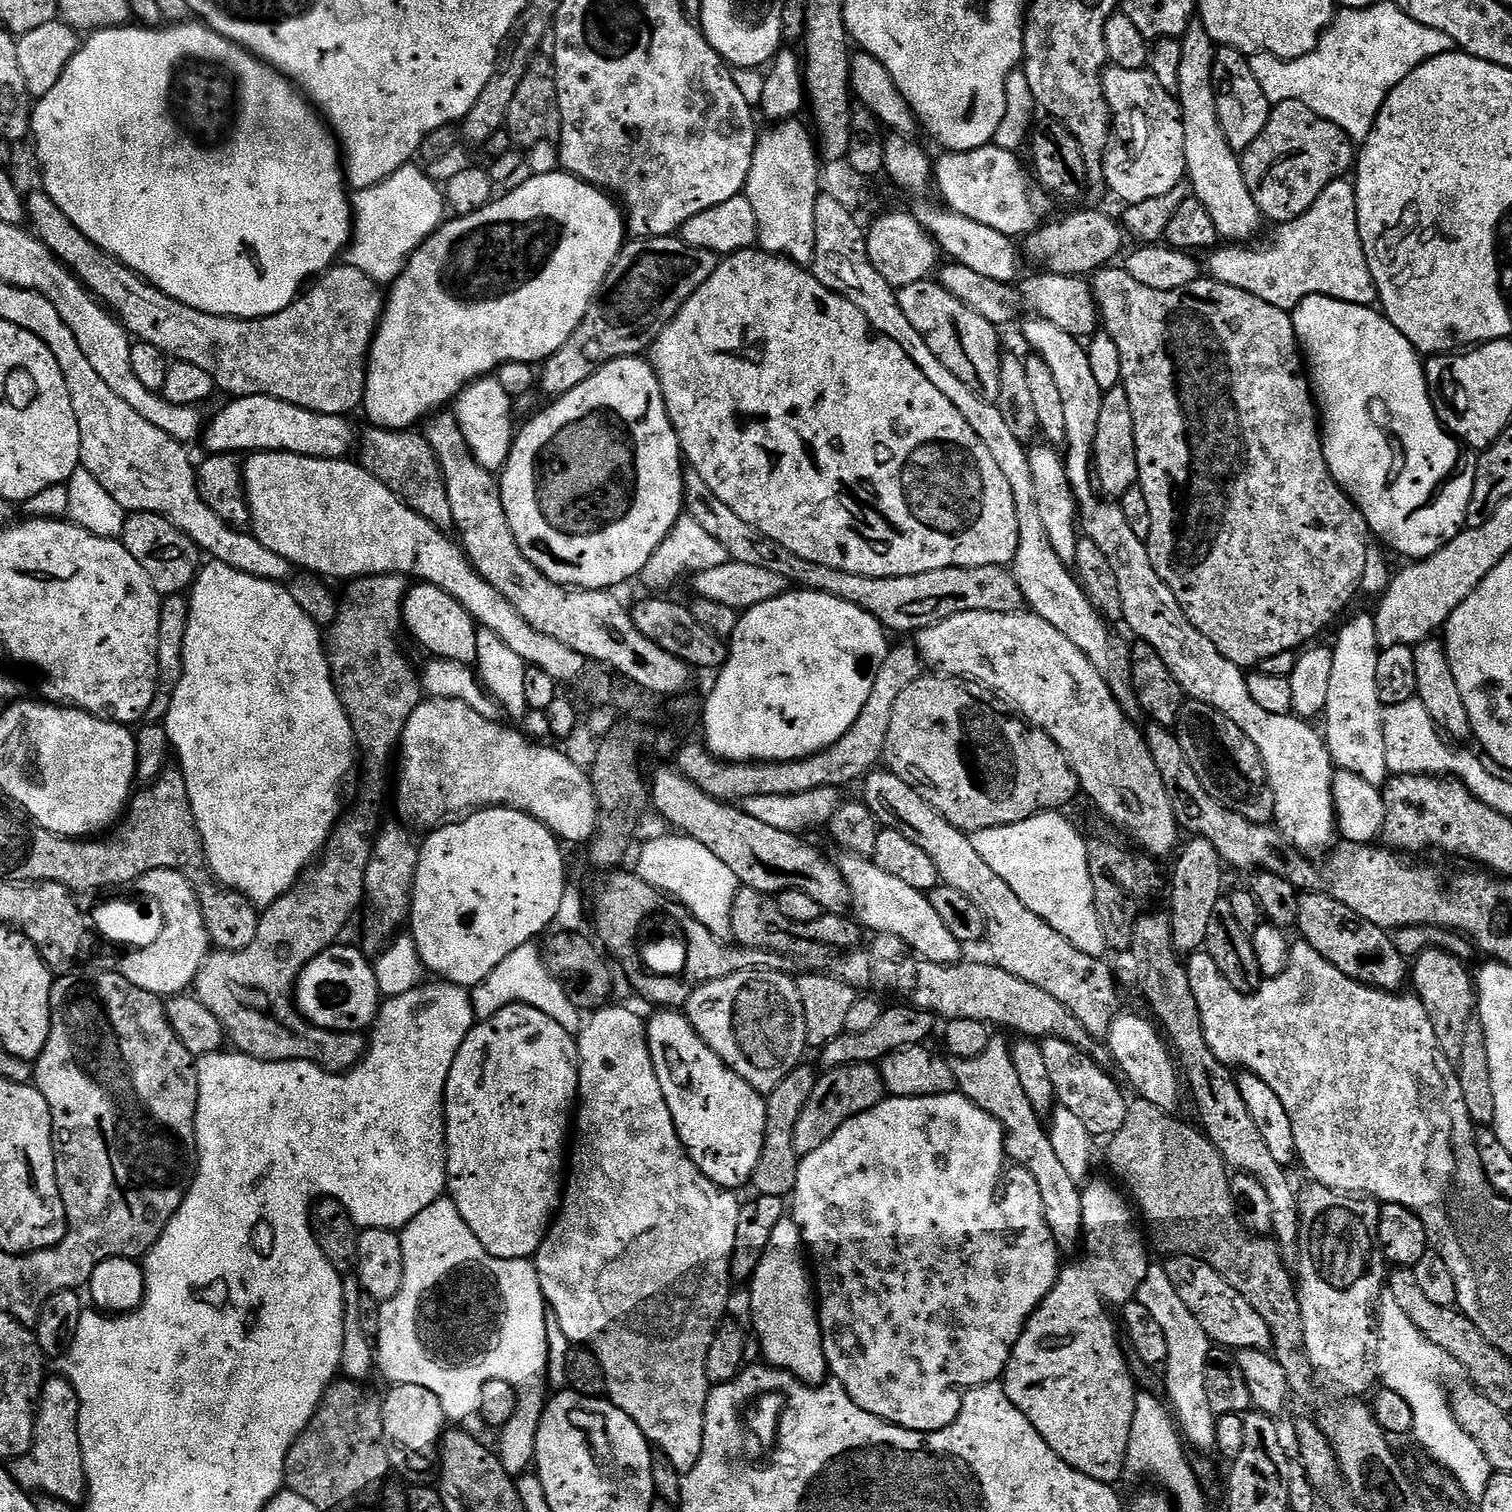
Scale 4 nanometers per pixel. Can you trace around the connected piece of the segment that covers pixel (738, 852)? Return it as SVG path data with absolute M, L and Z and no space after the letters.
M675 767L660 768L650 776L650 804L660 811L666 823L676 827L673 829L677 833L702 842L714 858L726 862L743 887L769 894L802 890L802 894L810 894L825 913L844 914L849 911L848 888L833 861L831 864L797 833L774 830L774 826L766 826L758 822L758 818L750 818L743 807L702 794L702 790L698 790L698 786L694 786Z

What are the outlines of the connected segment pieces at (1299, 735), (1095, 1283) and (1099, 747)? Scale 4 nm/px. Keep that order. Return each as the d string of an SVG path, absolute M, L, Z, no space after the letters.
M1039 318L1025 320L1028 321L1024 324L1024 340L1032 347L1031 351L1046 362L1062 394L1062 407L1066 414L1066 447L1062 452L1066 478L1079 505L1078 520L1083 535L1092 540L1102 554L1106 554L1114 570L1114 578L1118 578L1123 623L1128 624L1137 641L1158 650L1170 674L1174 674L1191 699L1201 700L1206 706L1218 709L1246 734L1246 738L1250 738L1250 742L1254 742L1254 746L1258 746L1258 754L1268 775L1268 785L1274 794L1274 824L1289 844L1309 858L1316 858L1319 852L1327 853L1337 839L1338 829L1332 797L1334 765L1323 735L1317 729L1315 732L1309 721L1301 720L1295 714L1283 716L1262 710L1262 706L1250 698L1245 669L1218 654L1214 642L1210 642L1210 638L1203 636L1185 618L1172 591L1164 585L1162 578L1158 578L1154 566L1150 566L1147 543L1140 540L1134 530L1130 530L1119 503L1101 498L1094 487L1092 446L1098 414L1102 410L1102 390L1098 382L1094 382L1094 373L1090 371L1087 347L1077 337L1066 334L1066 330L1058 330L1052 322Z
M1104 1180L1087 1184L1083 1185L1080 1201L1084 1224L1082 1236L1086 1244L1088 1240L1088 1253L1081 1264L1073 1268L1061 1267L1056 1285L1025 1322L1016 1345L1012 1347L1008 1365L1004 1367L1002 1383L1010 1402L1014 1402L1014 1406L1018 1406L1026 1418L1030 1418L1030 1426L1042 1434L1046 1446L1050 1446L1050 1450L1054 1450L1062 1462L1098 1482L1115 1485L1116 1479L1126 1472L1138 1387L1132 1381L1132 1372L1124 1361L1124 1352L1120 1349L1116 1328L1108 1317L1104 1296L1113 1292L1116 1296L1128 1296L1124 1298L1135 1297L1150 1267L1149 1249L1125 1193L1115 1183L1107 1184Z
M1031 610L1010 614L954 614L928 628L921 628L915 633L914 647L920 653L925 669L942 676L955 676L957 680L971 680L981 684L1005 705L1013 704L1017 708L1015 711L1033 728L1044 731L1068 759L1068 765L1072 767L1076 781L1080 783L1080 792L1092 799L1093 806L1110 823L1129 832L1147 855L1153 858L1171 857L1177 851L1178 825L1174 812L1170 810L1170 800L1166 798L1161 775L1158 774L1148 744L1144 741L1143 731L1139 727L1136 729L1128 713L1120 709L1120 704L1108 689L1108 683L1102 678L1102 674L1098 674L1098 670L1094 670L1090 658L1086 658L1086 654L1082 654L1082 650L1078 650L1078 646L1074 646L1070 638L1065 638L1059 630L1054 630L1050 622L1038 618Z

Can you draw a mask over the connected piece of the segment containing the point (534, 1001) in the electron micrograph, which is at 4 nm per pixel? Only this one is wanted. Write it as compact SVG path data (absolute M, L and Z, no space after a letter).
M535 943L514 950L510 958L502 961L481 984L471 989L470 993L473 1014L477 1021L489 1020L495 1012L511 1004L525 1004L534 1006L534 1010L542 1010L547 1016L554 1018L554 1022L558 1022L558 1026L562 1026L567 1032L575 1033L582 1024L581 1009L574 1007L564 992L564 987L549 974L541 949Z

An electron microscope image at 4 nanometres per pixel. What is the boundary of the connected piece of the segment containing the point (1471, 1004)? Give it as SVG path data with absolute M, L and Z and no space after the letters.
M1427 948L1414 957L1414 963L1410 968L1410 984L1413 984L1414 994L1422 1002L1426 1014L1430 1014L1430 1026L1434 1026L1434 1038L1438 1038L1438 1046L1449 1058L1455 1058L1460 1054L1462 1046L1462 1034L1466 1034L1468 1021L1473 1019L1476 1007L1476 994L1474 991L1474 976L1463 959L1451 956L1440 948Z

